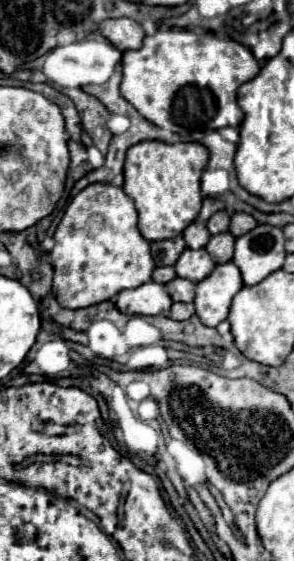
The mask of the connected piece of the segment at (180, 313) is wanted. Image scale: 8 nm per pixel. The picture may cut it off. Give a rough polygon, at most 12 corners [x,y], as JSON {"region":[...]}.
{"region":[[173,303],[171,319],[187,321],[195,315],[195,305]]}

